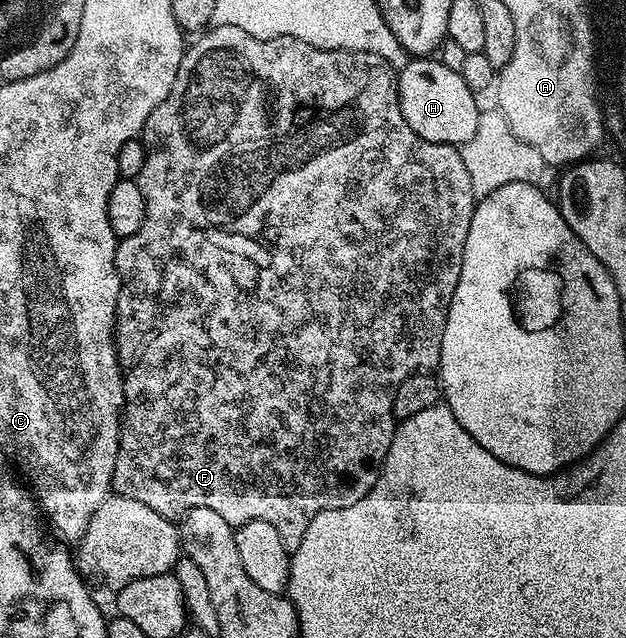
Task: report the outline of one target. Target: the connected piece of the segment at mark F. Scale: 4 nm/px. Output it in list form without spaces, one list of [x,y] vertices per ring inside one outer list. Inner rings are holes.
[[[213,25],[194,41],[197,42],[194,45],[192,42],[181,56],[179,71],[171,83],[167,99],[163,99],[163,103],[159,103],[155,111],[151,111],[145,128],[141,130],[140,140],[145,142],[145,158],[143,169],[135,180],[139,191],[143,191],[145,218],[135,235],[118,240],[115,251],[115,267],[121,277],[121,290],[117,300],[117,324],[113,327],[113,336],[117,342],[117,362],[121,365],[125,407],[121,410],[121,438],[111,489],[116,496],[139,499],[139,503],[147,503],[151,511],[159,511],[159,515],[170,519],[180,519],[195,507],[211,507],[234,527],[255,519],[263,519],[281,530],[286,549],[292,551],[299,547],[299,543],[303,543],[303,535],[311,519],[315,519],[319,511],[351,507],[351,503],[359,503],[359,499],[363,499],[363,495],[367,495],[371,487],[375,487],[377,477],[381,473],[381,465],[393,442],[395,418],[392,405],[399,385],[418,371],[429,371],[440,366],[445,316],[449,310],[449,300],[453,298],[453,292],[459,283],[463,247],[475,198],[471,191],[471,178],[467,175],[467,167],[463,167],[460,148],[456,145],[431,143],[411,131],[399,107],[397,77],[394,70],[390,69],[383,59],[379,59],[379,55],[346,49],[320,49],[294,37],[256,37],[230,25]]]

